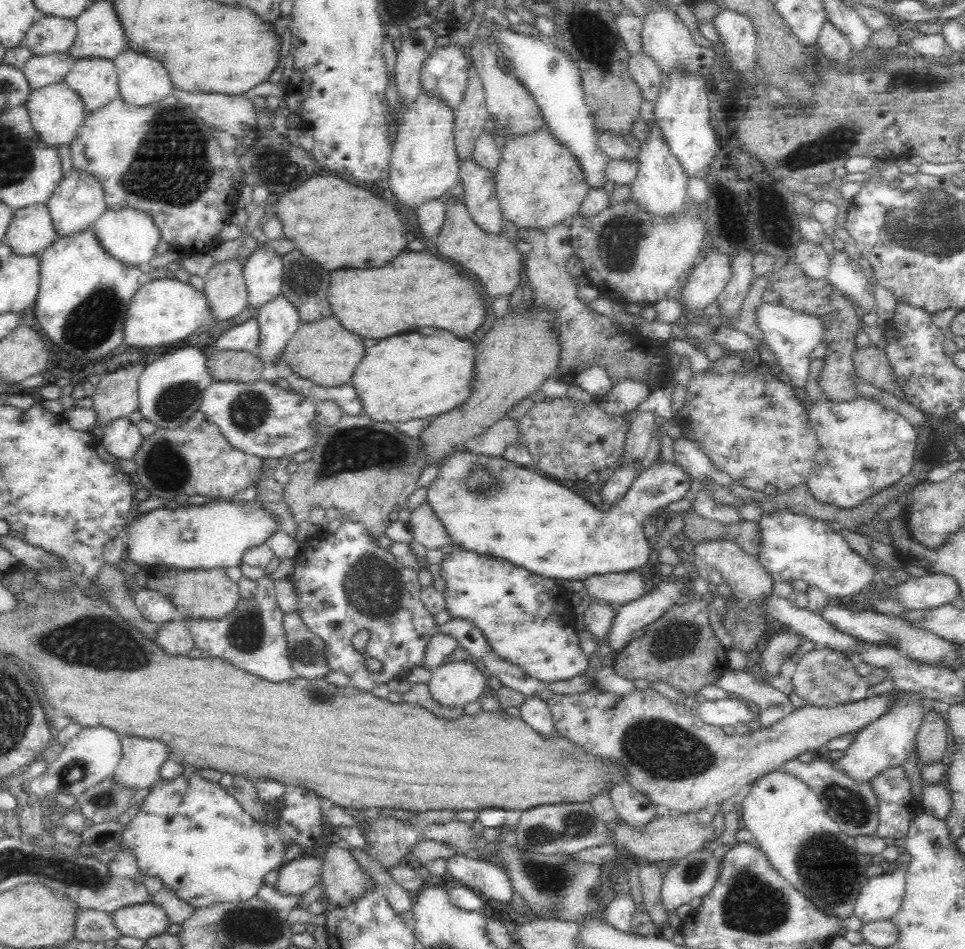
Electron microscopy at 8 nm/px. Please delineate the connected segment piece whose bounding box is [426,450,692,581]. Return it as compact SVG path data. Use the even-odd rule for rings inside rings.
M466 450L450 453L438 470L436 478L428 486L426 501L443 523L452 545L460 546L476 554L504 558L519 568L524 568L543 578L581 580L609 573L640 572L649 563L651 549L644 534L644 525L650 521L658 508L666 507L688 496L692 479L678 463L660 458L642 470L634 479L625 495L610 508L596 508L592 502L562 485L560 480L541 472L524 468L502 457L476 454ZM500 482L500 488L486 496L486 483Z

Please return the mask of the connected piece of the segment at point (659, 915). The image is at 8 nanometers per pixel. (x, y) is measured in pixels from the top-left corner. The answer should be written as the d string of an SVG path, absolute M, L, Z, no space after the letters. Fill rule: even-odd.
M642 862L639 865L639 880L642 885L643 903L645 912L648 913L656 928L667 925L668 915L660 899L660 890L665 873L651 862Z

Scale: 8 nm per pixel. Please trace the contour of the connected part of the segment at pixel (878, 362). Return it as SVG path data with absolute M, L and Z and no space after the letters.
M870 344L867 347L858 347L853 350L852 358L856 377L877 386L886 392L902 397L900 385L895 381L895 376L884 349Z

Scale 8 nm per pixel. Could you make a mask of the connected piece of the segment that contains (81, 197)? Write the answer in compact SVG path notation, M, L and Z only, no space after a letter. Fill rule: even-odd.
M74 168L67 176L62 177L47 205L57 237L76 234L92 227L96 219L107 209L104 188L99 178L88 171Z

